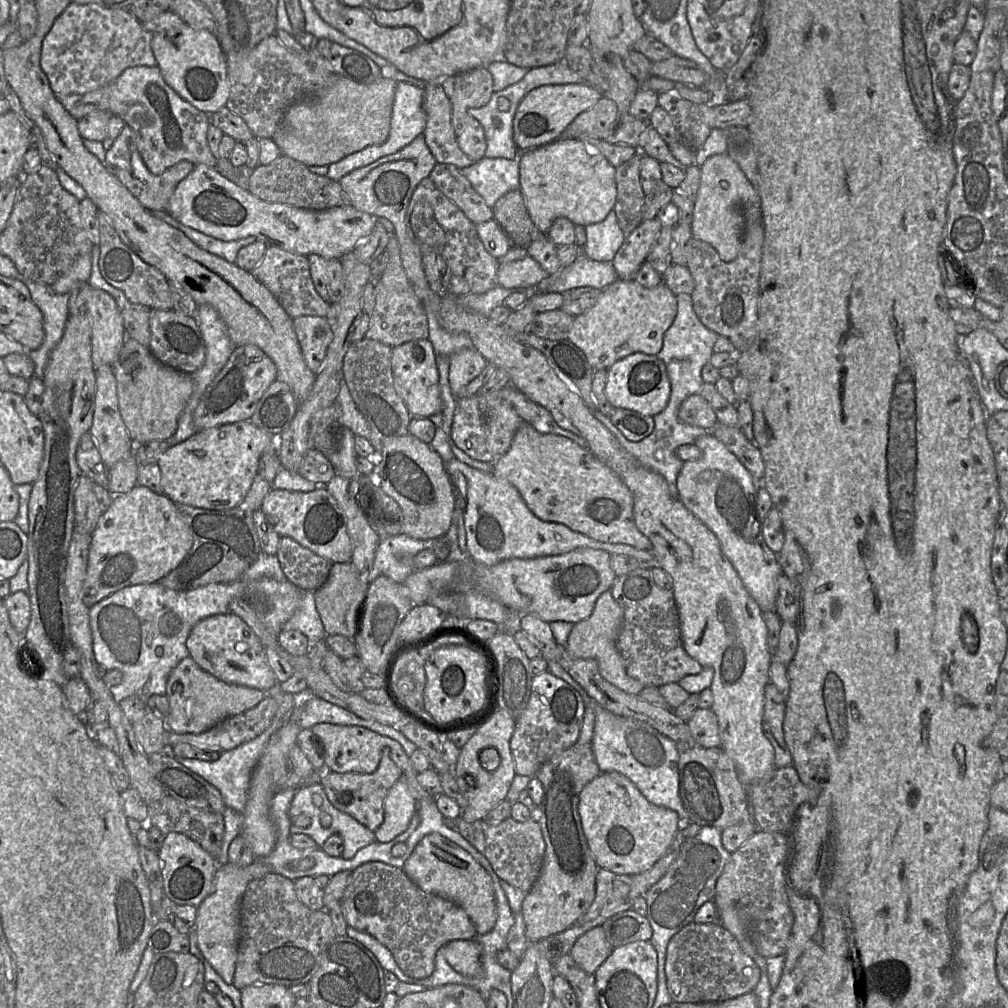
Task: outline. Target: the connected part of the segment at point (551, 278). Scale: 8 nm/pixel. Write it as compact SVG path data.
M582 253L571 264L561 267L557 272L542 279L534 288L527 290L531 290L531 294L533 292L564 293L578 287L594 287L603 290L617 279L618 275L611 261L592 260L585 253Z

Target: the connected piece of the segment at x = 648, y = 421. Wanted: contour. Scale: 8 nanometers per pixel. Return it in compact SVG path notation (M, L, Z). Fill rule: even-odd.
M613 407L610 415L611 422L632 442L638 442L651 434L654 429L653 416L639 412Z

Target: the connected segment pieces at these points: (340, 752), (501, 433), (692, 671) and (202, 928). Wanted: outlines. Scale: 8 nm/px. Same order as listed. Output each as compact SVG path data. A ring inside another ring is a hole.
M318 723L311 727L312 732L318 737L324 750L324 761L329 770L338 773L371 774L379 766L382 751L388 748L390 758L402 772L412 796L418 800L425 797L425 789L417 782L415 771L401 744L387 736L380 735L362 726L343 726L330 723Z
M501 390L481 396L474 394L456 399L450 436L454 444L471 458L495 462L508 451L516 431L523 422L511 403L501 397Z
M639 567L627 574L617 576L610 590L623 609L623 621L617 635L616 645L625 661L626 672L630 677L641 682L644 687L660 687L667 683L678 683L684 676L696 675L702 670L703 667L683 648L673 592L661 589L655 583L650 569Z
M230 862L219 865L211 893L197 907L193 928L197 934L198 947L204 959L227 984L233 984L234 981L240 932L240 903L249 883L243 867Z

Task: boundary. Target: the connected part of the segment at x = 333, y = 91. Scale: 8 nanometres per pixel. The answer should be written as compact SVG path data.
M334 73L330 84L317 97L295 101L287 108L272 139L283 155L306 166L328 166L368 146L383 144L390 132L396 85L397 81L383 76L372 83L362 84Z

